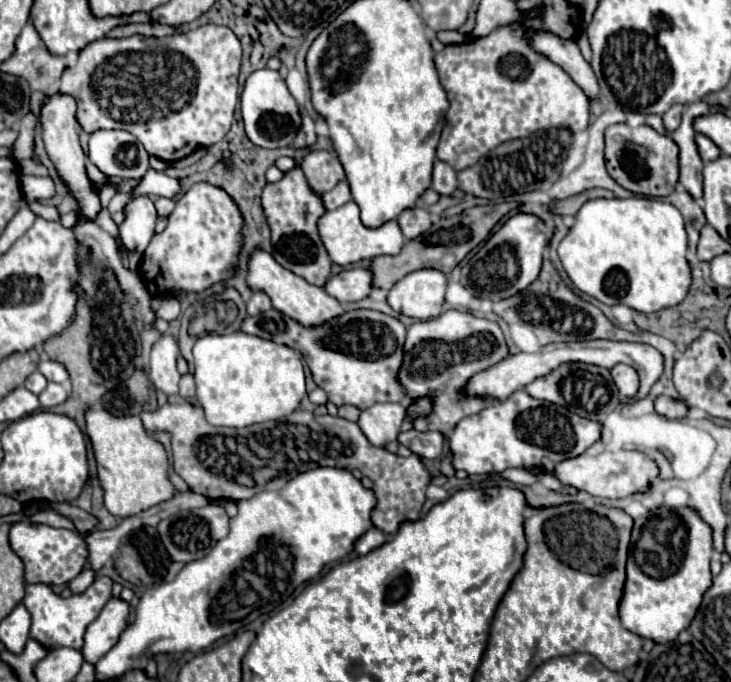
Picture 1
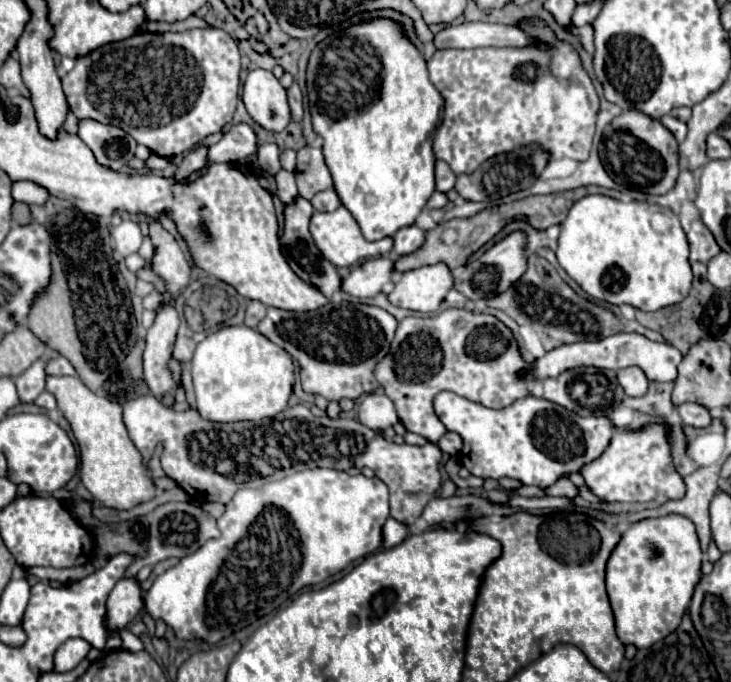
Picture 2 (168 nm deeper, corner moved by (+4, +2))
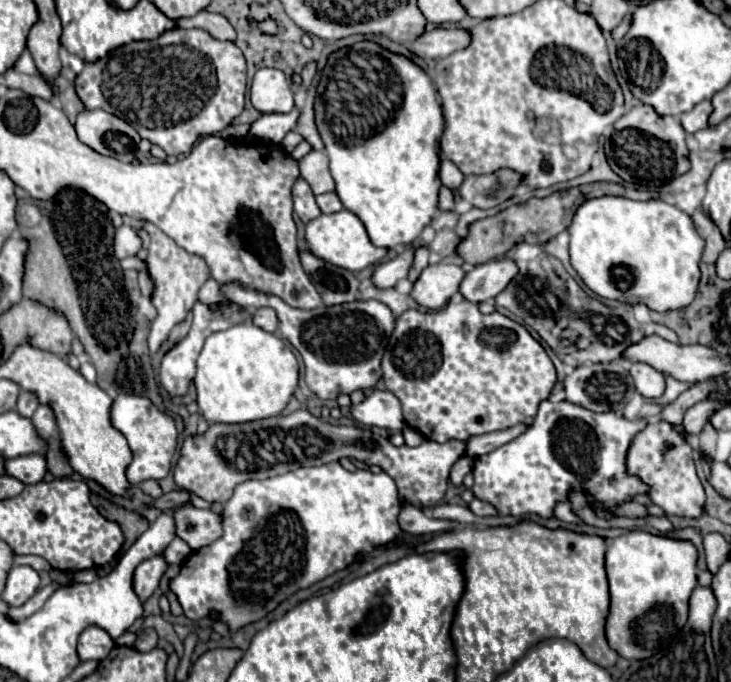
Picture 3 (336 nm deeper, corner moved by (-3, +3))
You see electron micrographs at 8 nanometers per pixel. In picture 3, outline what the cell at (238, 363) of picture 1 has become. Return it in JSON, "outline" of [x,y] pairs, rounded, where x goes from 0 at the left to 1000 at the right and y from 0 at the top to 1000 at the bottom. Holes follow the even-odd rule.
{"outline":[[[323,475],[290,490],[271,525],[268,551],[271,598],[279,613],[306,622],[345,619],[383,607],[408,566],[408,528],[397,507],[353,478]]]}

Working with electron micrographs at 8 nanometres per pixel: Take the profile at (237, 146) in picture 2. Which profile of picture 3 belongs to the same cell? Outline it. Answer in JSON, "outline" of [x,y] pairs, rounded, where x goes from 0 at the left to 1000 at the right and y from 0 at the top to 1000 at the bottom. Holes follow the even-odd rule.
{"outline":[[[399,161],[397,167],[358,167],[350,179],[342,182],[342,202],[353,202],[367,211],[380,211],[391,194],[397,194],[405,182],[408,161]]]}

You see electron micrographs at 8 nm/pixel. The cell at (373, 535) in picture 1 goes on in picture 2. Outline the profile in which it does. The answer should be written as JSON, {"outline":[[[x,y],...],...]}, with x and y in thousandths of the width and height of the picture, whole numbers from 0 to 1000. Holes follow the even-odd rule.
{"outline":[[[532,758],[527,773],[524,773],[524,802],[527,805],[535,805],[540,799],[546,799],[551,790],[557,790],[560,784],[560,776],[554,767],[546,767],[543,761]]]}

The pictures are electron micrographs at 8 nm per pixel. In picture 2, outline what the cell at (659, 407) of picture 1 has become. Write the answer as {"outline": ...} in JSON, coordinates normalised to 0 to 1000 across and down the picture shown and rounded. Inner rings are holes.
{"outline":[[[934,591],[926,597],[934,623],[945,623],[945,626],[970,626],[973,623],[973,606],[967,597],[953,594],[953,591]]]}

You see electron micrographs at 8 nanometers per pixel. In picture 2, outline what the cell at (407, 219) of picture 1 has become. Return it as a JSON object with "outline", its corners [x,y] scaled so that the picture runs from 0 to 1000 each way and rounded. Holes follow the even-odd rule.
{"outline":[[[560,330],[560,333],[551,333],[546,336],[540,345],[538,345],[538,380],[546,380],[551,374],[560,374],[565,368],[570,368],[576,359],[579,359],[579,350],[581,350],[581,339],[576,339],[570,330]]]}

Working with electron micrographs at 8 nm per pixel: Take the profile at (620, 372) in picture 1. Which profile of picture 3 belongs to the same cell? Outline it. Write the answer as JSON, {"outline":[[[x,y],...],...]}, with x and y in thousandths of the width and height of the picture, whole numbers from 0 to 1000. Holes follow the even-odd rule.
{"outline":[[[870,531],[870,534],[862,537],[862,551],[867,554],[870,572],[881,584],[900,584],[900,581],[906,581],[906,575],[908,575],[908,548],[903,548],[892,537]]]}

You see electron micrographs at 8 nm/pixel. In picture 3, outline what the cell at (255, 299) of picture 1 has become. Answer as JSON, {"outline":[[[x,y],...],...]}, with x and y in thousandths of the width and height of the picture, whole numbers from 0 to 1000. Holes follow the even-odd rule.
{"outline":[[[350,452],[345,457],[345,472],[364,487],[378,487],[378,478],[380,478],[380,466],[372,452]]]}

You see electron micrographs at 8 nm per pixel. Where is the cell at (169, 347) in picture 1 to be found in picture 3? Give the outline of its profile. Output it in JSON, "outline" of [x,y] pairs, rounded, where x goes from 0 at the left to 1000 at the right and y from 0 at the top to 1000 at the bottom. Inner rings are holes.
{"outline":[[[200,328],[200,337],[208,349],[205,364],[202,364],[200,390],[202,390],[202,402],[208,408],[208,416],[211,416],[208,446],[216,455],[216,463],[208,472],[208,481],[202,490],[202,507],[205,507],[205,519],[213,519],[216,510],[230,499],[235,481],[254,469],[257,457],[263,455],[263,449],[268,443],[274,419],[287,408],[287,399],[282,396],[282,384],[276,384],[276,378],[249,367],[233,346],[227,346],[211,328]]]}

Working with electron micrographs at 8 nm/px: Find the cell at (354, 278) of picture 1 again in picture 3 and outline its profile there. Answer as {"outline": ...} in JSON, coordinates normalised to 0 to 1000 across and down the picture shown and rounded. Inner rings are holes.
{"outline":[[[558,364],[555,370],[539,375],[536,381],[512,390],[509,419],[520,422],[520,425],[539,422],[544,411],[558,405],[558,396],[561,396],[561,387],[564,387],[564,375],[566,375],[566,364]]]}

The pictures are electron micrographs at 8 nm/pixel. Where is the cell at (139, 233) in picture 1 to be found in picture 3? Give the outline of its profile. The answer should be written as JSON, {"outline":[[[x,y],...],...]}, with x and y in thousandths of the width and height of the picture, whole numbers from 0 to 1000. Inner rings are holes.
{"outline":[[[164,331],[159,337],[159,346],[156,346],[156,372],[161,381],[172,378],[172,375],[183,375],[189,372],[189,367],[194,364],[194,352],[189,346],[189,340],[178,331]]]}

